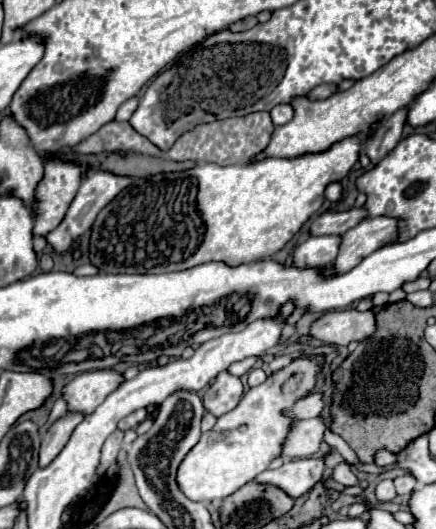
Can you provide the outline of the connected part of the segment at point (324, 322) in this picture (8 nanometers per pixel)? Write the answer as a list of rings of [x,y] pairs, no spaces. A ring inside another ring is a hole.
[[[345,309],[345,311],[331,311],[321,315],[313,327],[311,335],[323,343],[335,343],[335,345],[349,345],[351,341],[365,341],[369,339],[377,329],[375,311],[357,311],[357,309]]]

